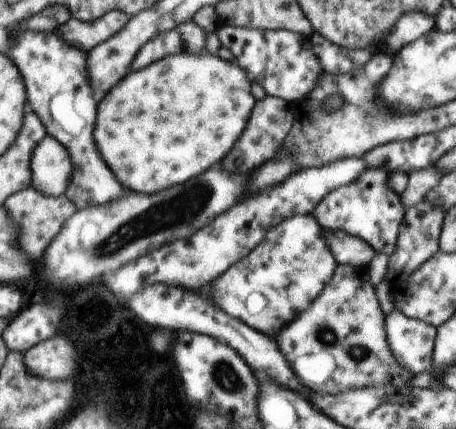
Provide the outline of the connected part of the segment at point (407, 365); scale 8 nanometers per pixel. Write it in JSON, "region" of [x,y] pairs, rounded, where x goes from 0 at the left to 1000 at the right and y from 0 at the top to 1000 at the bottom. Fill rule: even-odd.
{"region":[[[868,718],[842,739],[849,802],[864,837],[901,872],[939,867],[958,765],[879,732]]]}

